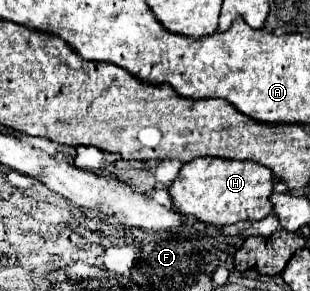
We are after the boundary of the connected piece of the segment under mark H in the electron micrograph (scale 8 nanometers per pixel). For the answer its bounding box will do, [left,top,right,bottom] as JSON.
[168,158,272,226]

